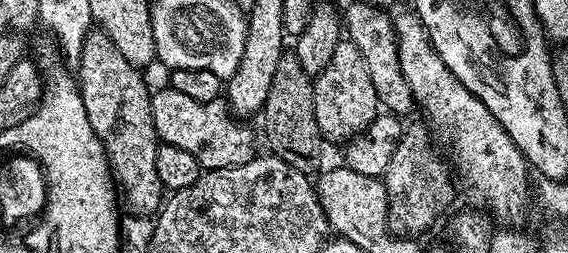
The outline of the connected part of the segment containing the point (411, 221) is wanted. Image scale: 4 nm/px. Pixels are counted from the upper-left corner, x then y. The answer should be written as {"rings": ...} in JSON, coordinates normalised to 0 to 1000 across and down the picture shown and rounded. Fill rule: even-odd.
{"rings":[[[720,490],[711,518],[711,542],[701,565],[701,597],[694,597],[694,628],[687,628],[687,660],[676,680],[674,723],[683,747],[683,870],[692,921],[699,929],[732,929],[746,921],[775,858],[775,838],[796,794],[798,688],[775,640],[771,609],[761,593],[757,510],[752,490]]]}

